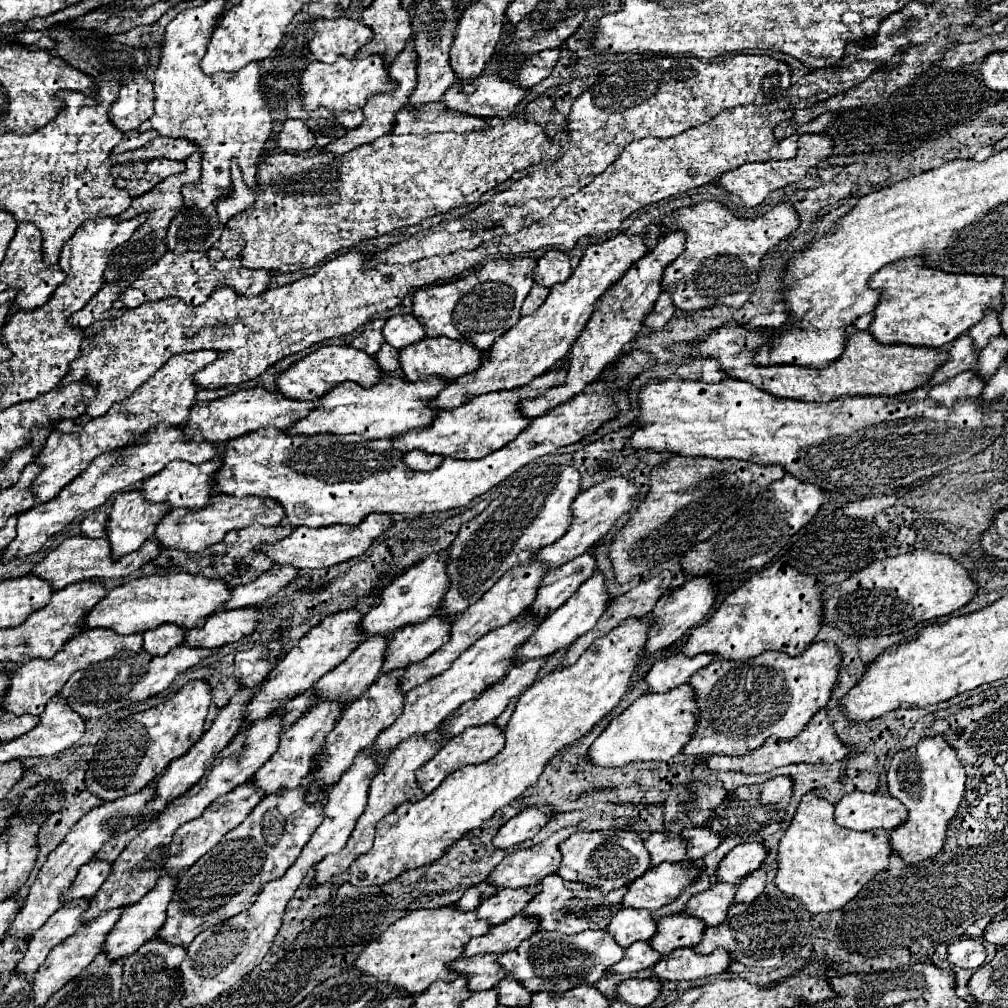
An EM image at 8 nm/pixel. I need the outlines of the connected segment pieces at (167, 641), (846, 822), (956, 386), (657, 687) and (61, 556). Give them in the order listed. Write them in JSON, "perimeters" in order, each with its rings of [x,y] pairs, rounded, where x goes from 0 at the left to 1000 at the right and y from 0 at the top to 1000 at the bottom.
{"perimeters":[[[[159,619],[159,623],[151,623],[151,627],[143,627],[143,645],[151,651],[163,651],[171,643],[179,641],[185,627],[175,623],[175,619]]],[[[851,784],[839,788],[827,804],[829,817],[843,823],[885,823],[889,817],[897,815],[897,810],[899,802],[889,792]]],[[[956,369],[956,371],[950,371],[948,375],[942,375],[935,383],[925,385],[921,389],[921,393],[925,397],[929,397],[931,401],[937,401],[938,405],[946,405],[946,401],[952,395],[962,395],[962,397],[970,395],[974,385],[976,385],[976,381],[972,381],[972,377],[968,377],[964,373],[964,369]]],[[[700,647],[694,651],[688,651],[688,653],[683,653],[679,649],[659,653],[659,655],[651,657],[639,673],[643,687],[645,688],[657,688],[657,687],[663,687],[675,679],[681,679],[683,673],[690,665],[702,661],[704,657],[708,657],[708,651],[704,651]]],[[[69,532],[65,534],[56,546],[52,546],[42,558],[38,558],[32,565],[34,571],[50,577],[52,585],[62,585],[63,581],[71,579],[71,577],[81,577],[81,575],[91,575],[91,573],[121,573],[127,571],[131,567],[135,567],[137,563],[141,563],[141,560],[145,560],[147,556],[155,554],[159,548],[159,540],[155,540],[153,536],[147,536],[147,540],[143,540],[143,544],[121,552],[119,556],[111,556],[107,552],[107,536],[105,534],[85,534],[85,532]]]]}

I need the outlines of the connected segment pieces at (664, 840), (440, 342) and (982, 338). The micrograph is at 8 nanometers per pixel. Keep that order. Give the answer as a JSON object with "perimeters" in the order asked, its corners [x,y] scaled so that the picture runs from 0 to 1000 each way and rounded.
{"perimeters":[[[[645,827],[643,833],[639,833],[641,843],[645,845],[645,857],[653,859],[657,855],[677,855],[681,853],[681,837],[675,833],[675,829],[663,831],[661,827]]],[[[421,335],[417,339],[411,339],[403,345],[397,347],[397,365],[403,373],[403,377],[413,379],[413,377],[421,377],[425,373],[435,373],[440,377],[448,377],[448,375],[456,375],[464,369],[470,369],[476,363],[476,355],[478,349],[468,345],[468,341],[464,343],[462,339],[452,339],[446,335]]],[[[978,310],[976,312],[976,317],[972,317],[970,321],[966,321],[962,327],[960,327],[960,333],[964,335],[966,339],[966,347],[972,349],[982,335],[986,333],[992,333],[992,319],[990,319],[990,313],[988,310]]]]}

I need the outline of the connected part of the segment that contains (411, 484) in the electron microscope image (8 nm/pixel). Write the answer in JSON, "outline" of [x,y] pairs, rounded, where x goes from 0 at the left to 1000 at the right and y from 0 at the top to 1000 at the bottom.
{"outline":[[[629,347],[625,353],[617,353],[613,357],[613,369],[599,373],[597,377],[585,381],[583,387],[573,391],[569,397],[560,399],[544,411],[528,417],[528,421],[500,444],[490,446],[476,456],[440,454],[440,458],[429,468],[409,468],[401,464],[401,458],[395,452],[385,452],[387,435],[365,437],[359,433],[341,433],[341,437],[321,440],[317,438],[319,433],[294,433],[292,446],[292,435],[278,429],[276,425],[248,429],[224,438],[220,460],[210,472],[214,476],[212,486],[216,490],[230,490],[234,494],[242,494],[246,490],[272,494],[284,506],[284,514],[290,522],[302,520],[308,524],[327,520],[355,520],[369,508],[425,510],[456,504],[508,472],[520,460],[577,437],[613,409],[621,409],[625,399],[621,393],[615,393],[609,387],[607,379],[615,377],[611,385],[621,385],[629,373],[643,367],[647,361],[649,355],[645,351]]]}

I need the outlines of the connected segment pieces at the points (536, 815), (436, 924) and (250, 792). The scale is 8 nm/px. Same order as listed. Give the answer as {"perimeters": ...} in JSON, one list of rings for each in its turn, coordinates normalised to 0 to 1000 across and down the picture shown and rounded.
{"perimeters":[[[[522,802],[508,813],[504,813],[488,831],[488,837],[496,843],[504,843],[520,833],[528,833],[536,821],[546,813],[544,802]]],[[[450,899],[433,903],[411,903],[387,917],[377,931],[367,935],[353,950],[349,960],[357,966],[371,968],[377,974],[387,976],[395,984],[411,988],[421,984],[433,972],[448,974],[454,966],[446,964],[444,956],[458,946],[466,931],[482,927],[484,923],[486,917],[472,911],[472,905],[456,905]]],[[[250,774],[234,780],[228,788],[212,794],[198,812],[188,813],[185,817],[181,817],[175,825],[173,825],[173,833],[167,839],[167,853],[163,857],[163,863],[171,869],[175,869],[179,863],[188,861],[196,851],[200,851],[206,843],[210,843],[224,825],[228,825],[230,821],[234,821],[238,815],[242,815],[242,812],[250,806],[250,802],[262,792],[262,786],[258,786],[258,782],[254,782],[254,778]]]]}

